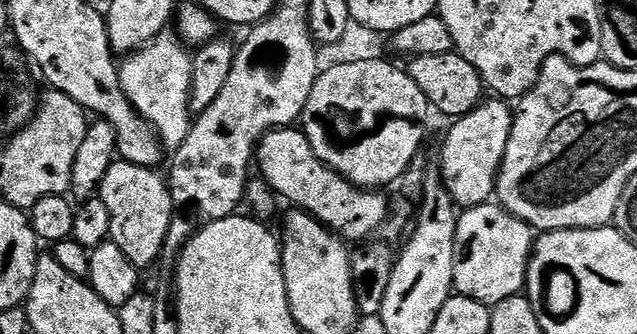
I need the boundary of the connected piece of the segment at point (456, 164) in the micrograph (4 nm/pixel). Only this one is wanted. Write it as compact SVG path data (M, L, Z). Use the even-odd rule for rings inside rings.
M485 99L474 111L455 118L449 124L452 126L444 137L444 150L440 153L438 168L444 176L444 186L457 206L486 205L493 200L500 160L504 157L512 130L514 113L508 105L509 102L504 99Z

